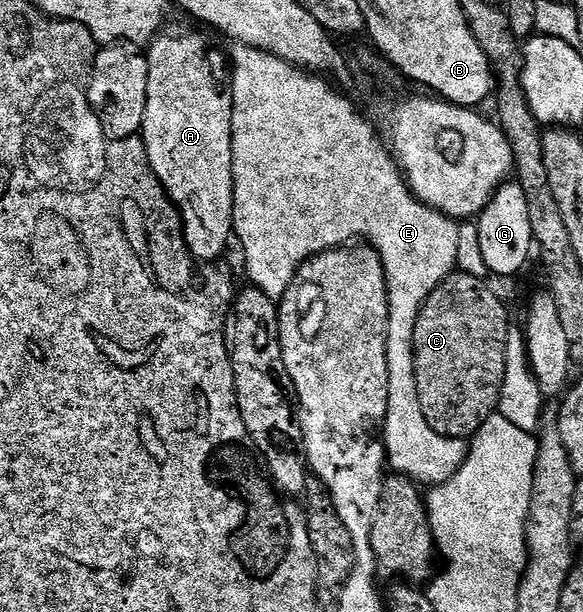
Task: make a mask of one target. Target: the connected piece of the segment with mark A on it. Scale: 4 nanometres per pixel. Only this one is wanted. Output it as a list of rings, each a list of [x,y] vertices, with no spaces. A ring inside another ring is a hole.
[[[180,30],[177,34],[161,32],[152,39],[146,50],[148,60],[148,83],[146,84],[146,116],[142,137],[146,156],[150,160],[150,168],[154,176],[163,184],[168,198],[175,203],[183,220],[184,239],[187,241],[188,250],[197,261],[216,262],[220,260],[228,242],[231,243],[234,231],[233,226],[233,196],[234,196],[234,164],[232,163],[232,96],[231,93],[220,91],[216,78],[212,75],[212,62],[208,59],[208,42],[200,34],[192,30]]]

